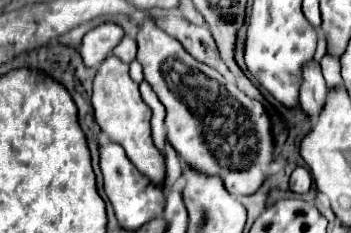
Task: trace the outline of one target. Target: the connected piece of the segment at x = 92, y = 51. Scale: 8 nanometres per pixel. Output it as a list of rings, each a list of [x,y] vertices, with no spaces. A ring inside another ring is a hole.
[[[106,21],[94,27],[92,31],[88,31],[80,45],[80,55],[86,67],[98,67],[112,53],[112,49],[120,43],[122,37],[124,37],[124,29],[112,21]]]

